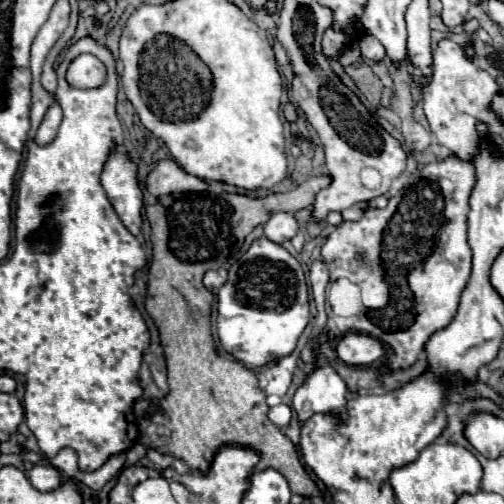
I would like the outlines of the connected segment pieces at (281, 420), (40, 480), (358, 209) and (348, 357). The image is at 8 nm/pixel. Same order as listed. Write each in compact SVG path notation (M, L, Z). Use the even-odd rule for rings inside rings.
M279 404L279 406L273 406L269 410L269 418L273 424L277 426L287 426L291 422L291 408L287 404Z
M33 466L29 470L29 480L31 480L33 488L37 488L41 492L49 492L49 490L57 488L59 478L61 478L61 474L53 466Z
M357 202L357 204L349 206L349 208L345 208L341 212L341 216L343 216L343 220L359 220L361 212L365 212L365 210L367 210L367 202Z
M347 334L337 342L335 352L345 364L373 364L383 356L383 346L371 336Z

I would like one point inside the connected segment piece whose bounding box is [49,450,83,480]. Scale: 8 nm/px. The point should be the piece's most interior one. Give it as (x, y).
(68, 463)

